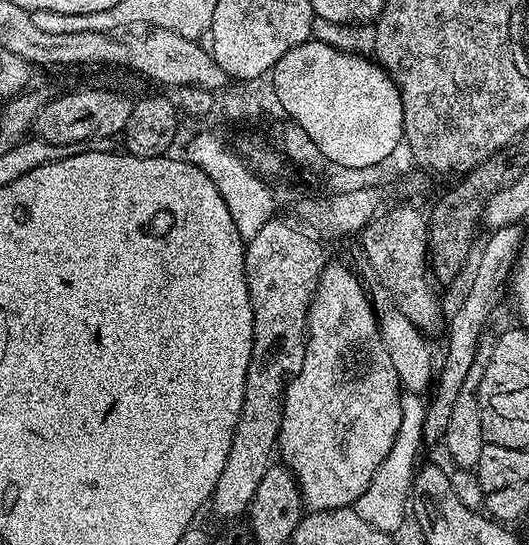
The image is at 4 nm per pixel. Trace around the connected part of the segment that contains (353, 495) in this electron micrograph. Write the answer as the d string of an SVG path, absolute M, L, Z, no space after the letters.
M335 261L324 264L323 274L319 280L319 286L315 292L315 298L311 300L311 306L307 312L307 354L303 360L301 371L286 382L283 391L283 414L281 415L281 427L279 428L279 443L277 457L288 471L295 476L295 484L299 486L299 494L303 496L304 506L308 510L317 509L345 509L354 506L355 501L369 487L369 479L381 467L385 455L389 455L389 447L393 447L393 439L397 439L397 431L401 431L401 403L404 394L401 392L401 384L397 371L394 370L392 360L381 341L375 312L372 309L371 300L364 282L359 282L359 277L347 265Z

